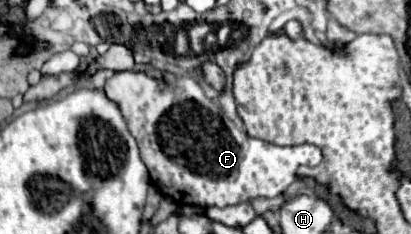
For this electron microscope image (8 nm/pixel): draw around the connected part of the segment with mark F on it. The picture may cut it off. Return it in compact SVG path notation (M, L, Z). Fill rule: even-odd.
M122 71L106 81L104 91L120 107L128 131L138 141L152 183L178 205L226 207L258 197L270 199L292 185L300 165L314 167L322 161L314 145L278 147L238 131L234 123L226 123L218 103L204 95L194 77L178 79L168 73L164 81L156 81L142 73Z

